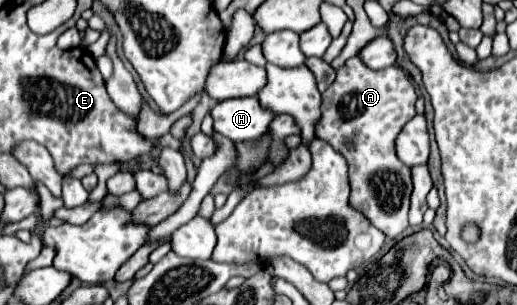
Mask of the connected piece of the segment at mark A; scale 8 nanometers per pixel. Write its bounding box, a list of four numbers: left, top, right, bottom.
[316,56,418,238]

